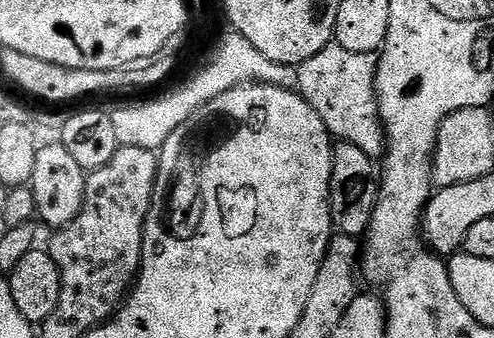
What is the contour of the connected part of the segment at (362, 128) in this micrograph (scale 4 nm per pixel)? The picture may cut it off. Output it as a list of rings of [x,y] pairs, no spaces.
[[[336,43],[325,45],[303,65],[297,66],[296,92],[324,119],[324,127],[331,138],[347,141],[360,147],[364,155],[378,159],[386,151],[386,129],[378,114],[376,71],[378,57],[373,53],[347,51]]]

